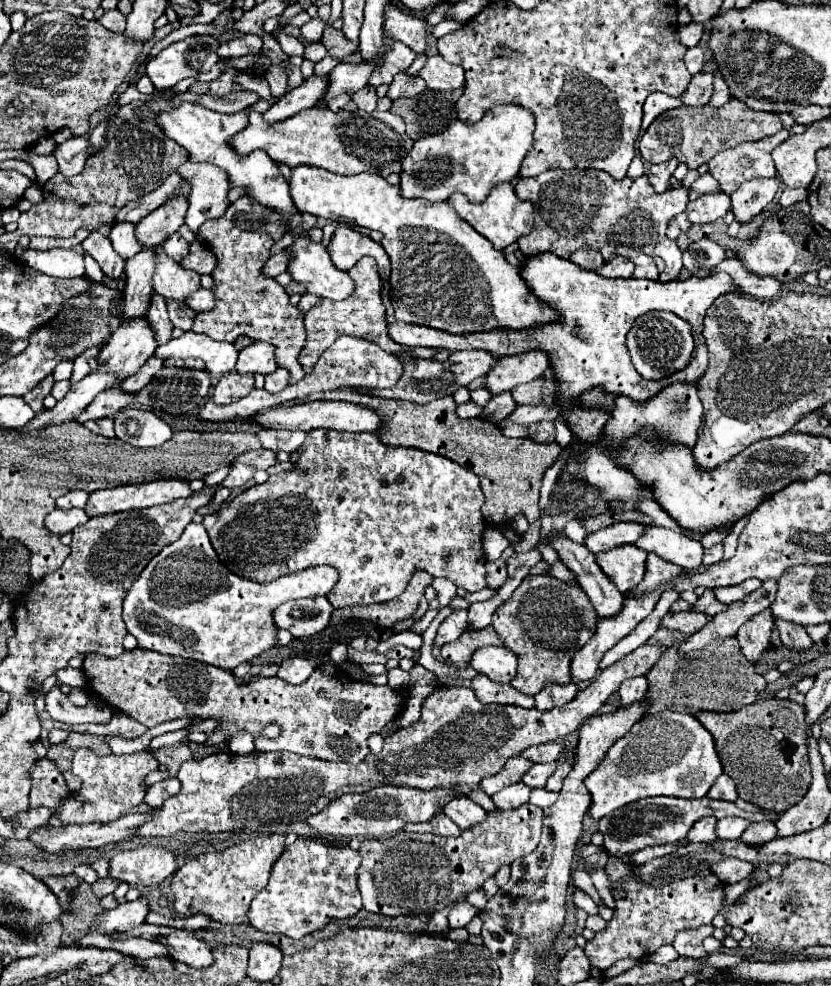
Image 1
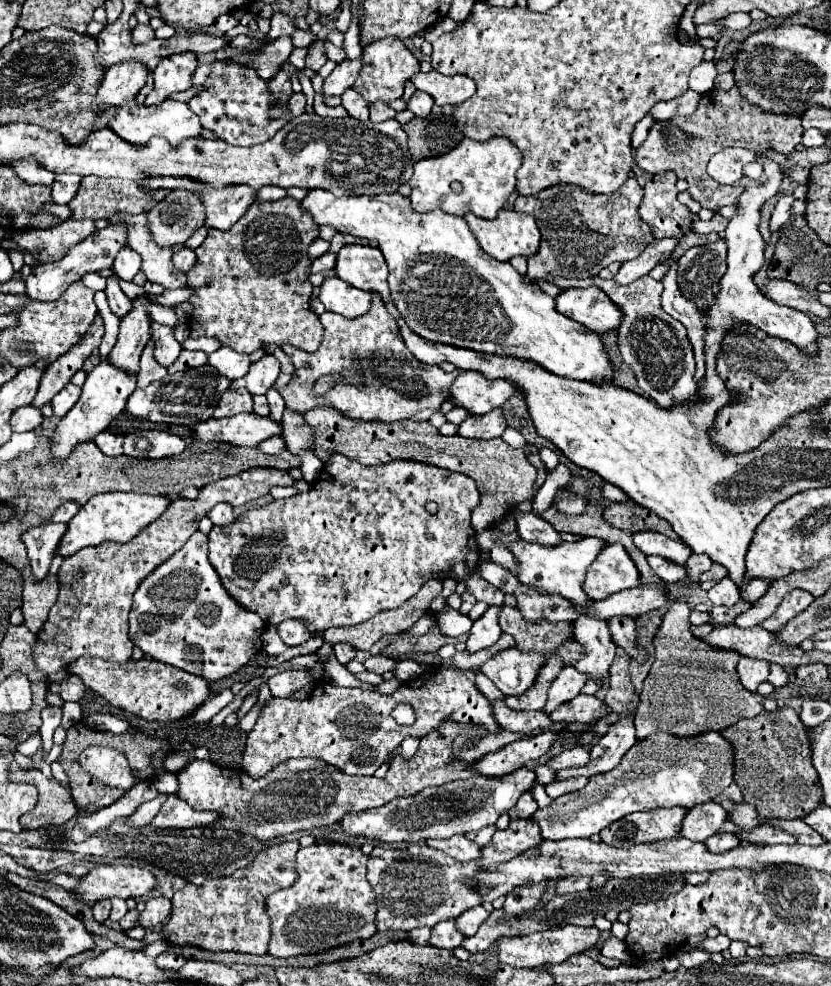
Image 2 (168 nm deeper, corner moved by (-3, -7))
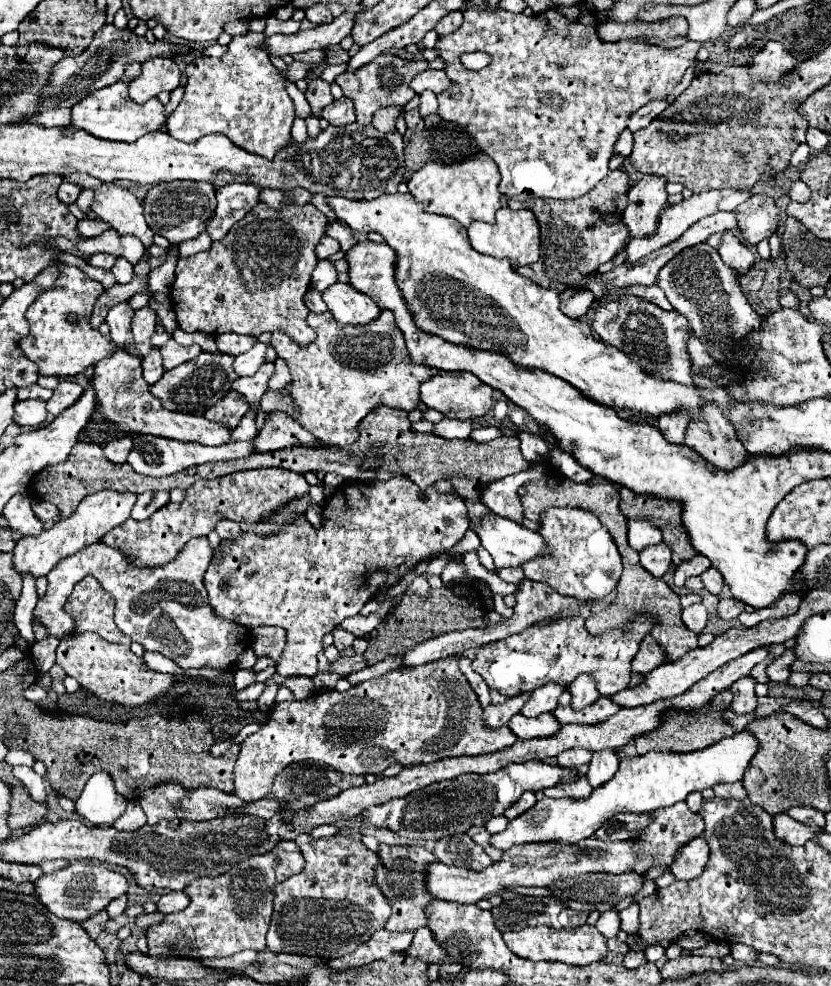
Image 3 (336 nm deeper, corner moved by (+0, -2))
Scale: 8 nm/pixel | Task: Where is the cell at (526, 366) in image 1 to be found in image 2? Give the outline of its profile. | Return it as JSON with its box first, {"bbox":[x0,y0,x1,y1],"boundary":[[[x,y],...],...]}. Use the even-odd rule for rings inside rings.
{"bbox":[451,372,517,414],"boundary":[[[463,372],[451,386],[451,400],[471,414],[487,414],[503,406],[517,392],[517,386],[509,380],[487,380],[483,374]]]}

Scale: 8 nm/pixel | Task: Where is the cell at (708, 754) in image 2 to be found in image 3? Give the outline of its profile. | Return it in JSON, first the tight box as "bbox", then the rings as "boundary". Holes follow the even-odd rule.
{"bbox":[490,731,758,851],"boundary":[[[742,731],[694,753],[646,753],[640,757],[624,759],[620,761],[618,773],[608,783],[594,789],[588,799],[570,801],[544,797],[530,811],[512,819],[502,833],[490,835],[490,845],[500,851],[524,843],[562,841],[568,845],[578,845],[578,841],[594,835],[612,815],[620,811],[648,813],[684,801],[686,795],[694,791],[704,791],[706,787],[714,787],[718,783],[742,781],[756,751],[758,739],[750,731]]]}

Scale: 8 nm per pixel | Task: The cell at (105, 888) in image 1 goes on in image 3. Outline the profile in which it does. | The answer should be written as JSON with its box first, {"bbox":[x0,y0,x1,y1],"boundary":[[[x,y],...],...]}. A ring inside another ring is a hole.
{"bbox":[82,911,108,939],"boundary":[[[102,911],[102,913],[98,913],[96,917],[90,917],[88,921],[84,921],[82,927],[84,927],[86,933],[90,935],[90,939],[96,939],[96,937],[102,933],[106,921],[108,921],[108,915],[106,915],[106,911]]]}

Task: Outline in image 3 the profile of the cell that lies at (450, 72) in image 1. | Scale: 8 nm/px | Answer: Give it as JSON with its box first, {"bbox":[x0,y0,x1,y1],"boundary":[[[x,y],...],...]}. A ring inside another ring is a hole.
{"bbox":[410,69,450,95],"boundary":[[[428,69],[420,75],[416,75],[412,81],[410,81],[410,87],[414,89],[414,93],[422,93],[424,89],[430,89],[434,91],[436,95],[442,93],[446,87],[450,87],[450,79],[446,77],[444,71],[434,71],[434,69]]]}

